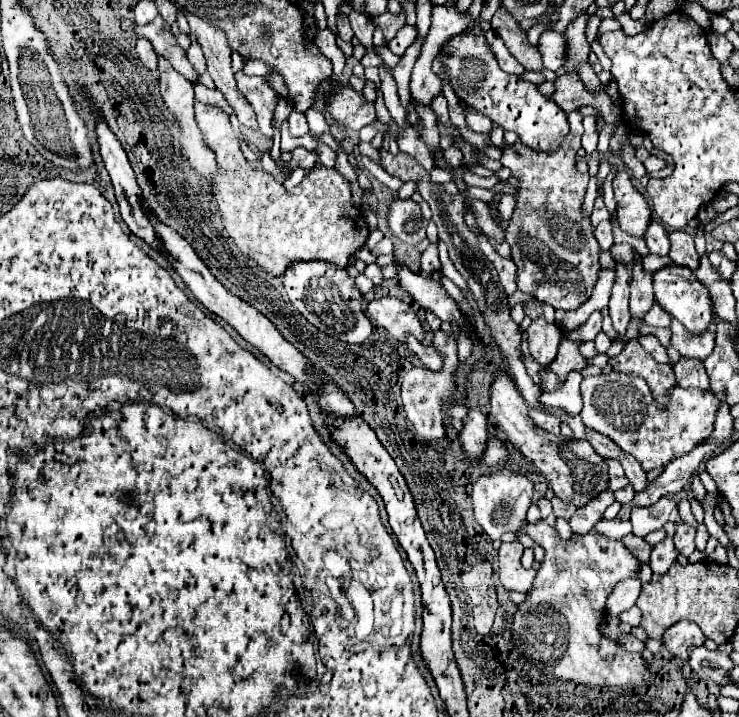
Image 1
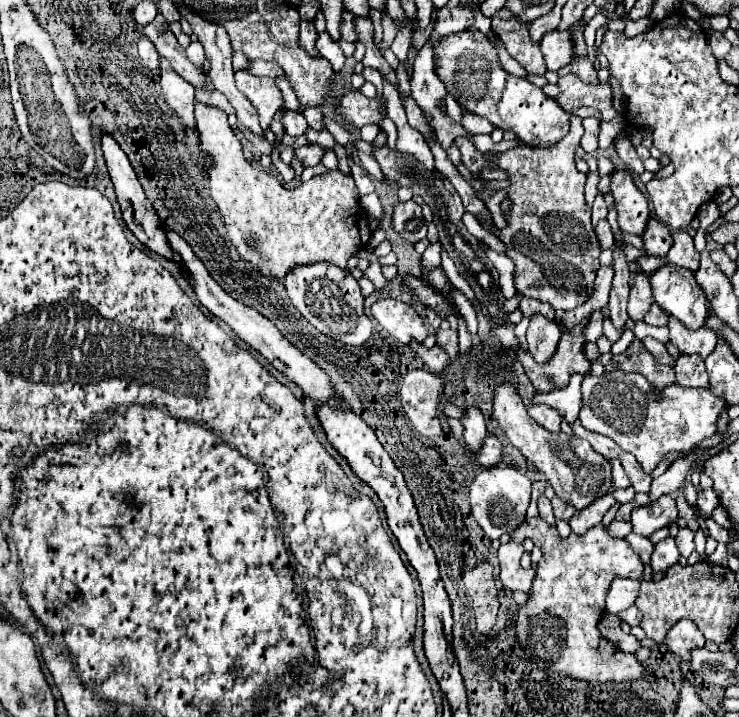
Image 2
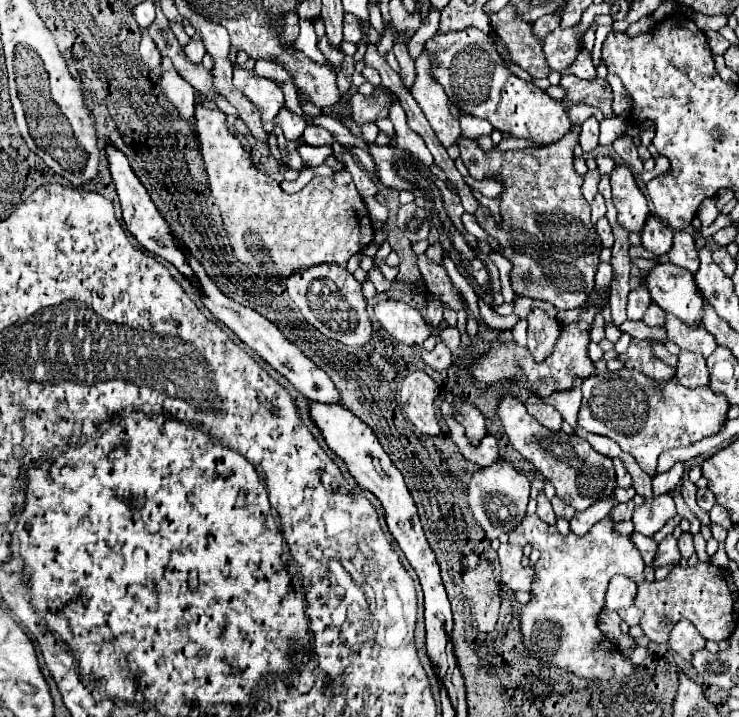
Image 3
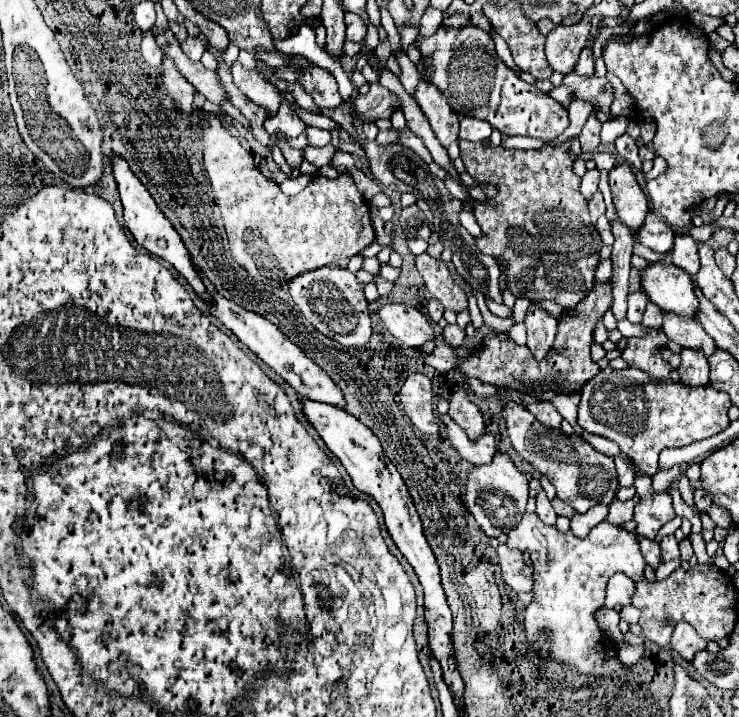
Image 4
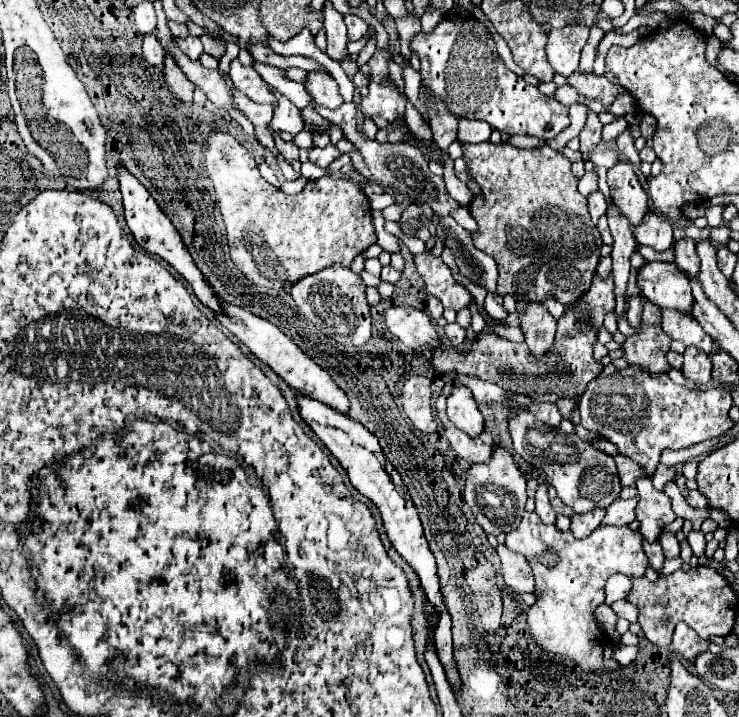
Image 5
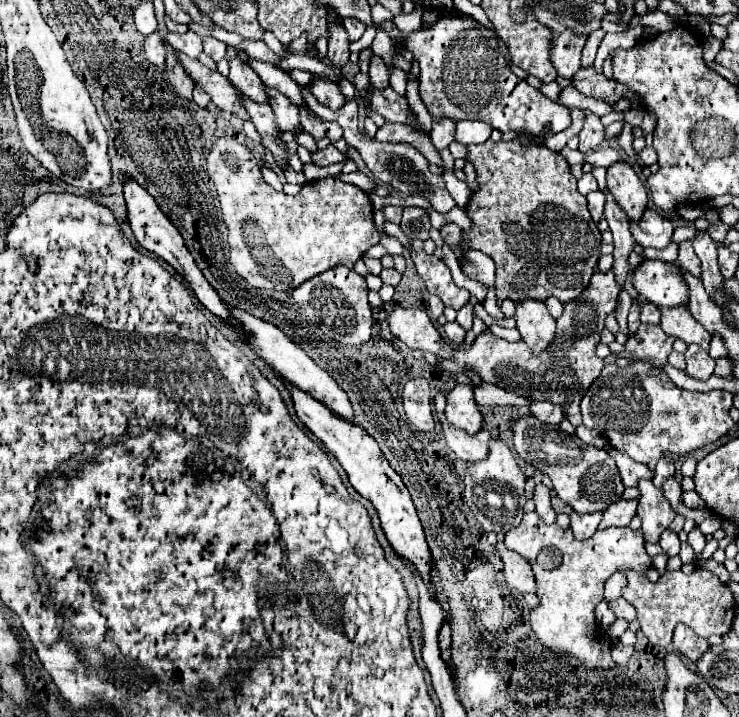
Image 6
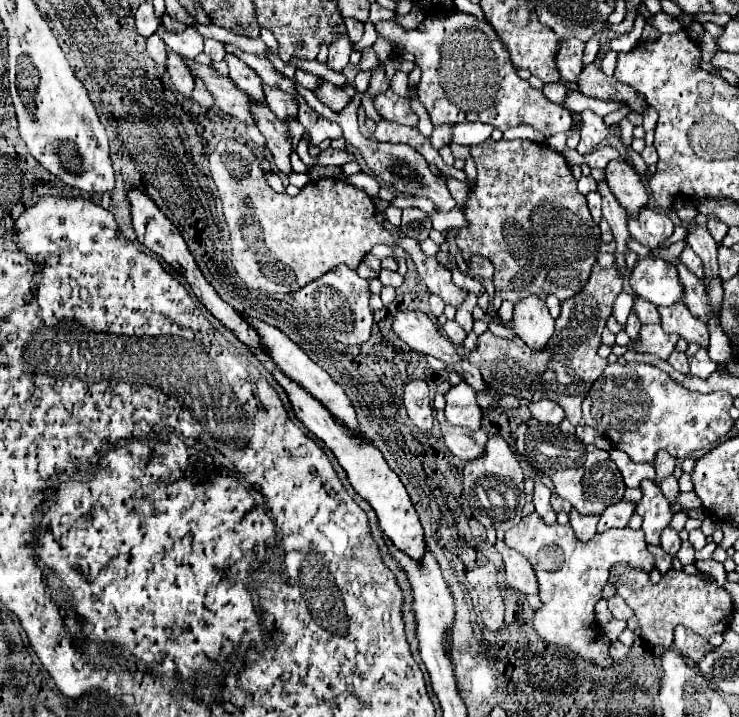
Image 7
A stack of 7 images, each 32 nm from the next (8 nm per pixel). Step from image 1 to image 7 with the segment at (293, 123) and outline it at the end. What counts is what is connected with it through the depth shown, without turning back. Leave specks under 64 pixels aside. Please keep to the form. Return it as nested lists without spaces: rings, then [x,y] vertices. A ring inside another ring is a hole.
[[[264,86],[264,94],[266,94],[266,104],[270,106],[270,110],[276,114],[280,122],[288,126],[290,120],[298,118],[298,104],[294,102],[292,96],[288,96],[286,92],[274,86]]]

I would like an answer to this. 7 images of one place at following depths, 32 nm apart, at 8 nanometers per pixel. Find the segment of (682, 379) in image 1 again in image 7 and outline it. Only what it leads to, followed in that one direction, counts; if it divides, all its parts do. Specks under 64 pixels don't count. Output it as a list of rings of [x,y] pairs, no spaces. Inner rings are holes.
[[[688,344],[686,358],[688,358],[688,364],[690,364],[690,376],[708,378],[716,370],[716,362],[708,356],[708,350],[704,350],[696,344]]]

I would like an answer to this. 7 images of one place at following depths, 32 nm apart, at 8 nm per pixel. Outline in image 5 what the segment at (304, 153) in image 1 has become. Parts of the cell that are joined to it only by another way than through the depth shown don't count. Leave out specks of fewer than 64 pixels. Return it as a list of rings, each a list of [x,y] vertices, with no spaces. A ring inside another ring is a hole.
[[[328,144],[326,148],[310,148],[310,150],[308,150],[308,160],[310,160],[312,164],[320,166],[320,168],[330,166],[330,162],[332,162],[334,158],[338,158],[338,156],[340,156],[340,152],[338,152],[338,148],[332,146],[332,144]]]

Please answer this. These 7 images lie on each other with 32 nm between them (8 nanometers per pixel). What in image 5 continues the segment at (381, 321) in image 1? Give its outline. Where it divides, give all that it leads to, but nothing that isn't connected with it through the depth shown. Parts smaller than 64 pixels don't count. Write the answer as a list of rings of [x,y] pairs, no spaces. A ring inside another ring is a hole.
[[[390,304],[388,308],[384,308],[382,316],[384,316],[384,324],[392,332],[392,336],[402,340],[408,348],[436,350],[440,346],[436,328],[422,310]]]

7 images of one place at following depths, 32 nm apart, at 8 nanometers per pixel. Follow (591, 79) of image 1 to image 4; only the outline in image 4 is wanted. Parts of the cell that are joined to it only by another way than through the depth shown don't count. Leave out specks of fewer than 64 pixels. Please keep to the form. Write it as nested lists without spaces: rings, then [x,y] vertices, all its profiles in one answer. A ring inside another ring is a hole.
[[[586,46],[586,48],[580,52],[580,58],[578,58],[578,64],[576,64],[574,72],[576,72],[576,74],[580,74],[580,76],[592,76],[592,74],[594,74],[592,48],[588,48],[588,46]]]

